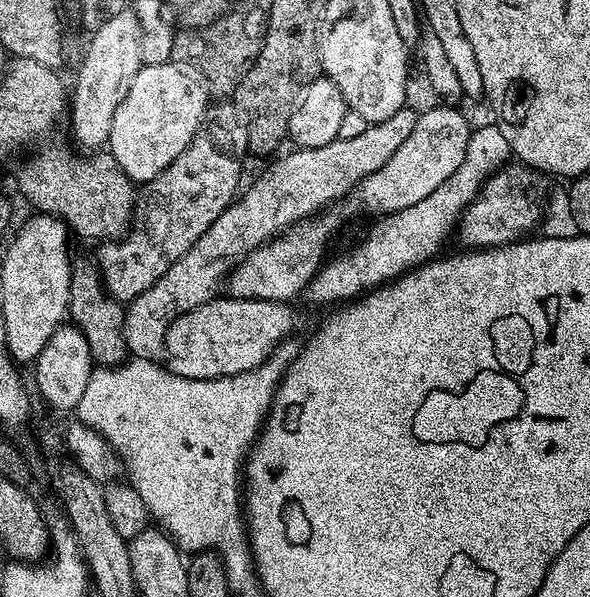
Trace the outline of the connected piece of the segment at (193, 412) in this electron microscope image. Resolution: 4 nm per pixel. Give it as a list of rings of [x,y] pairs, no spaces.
[[[281,343],[264,363],[249,372],[213,380],[182,378],[155,360],[129,359],[119,366],[100,366],[90,374],[82,402],[74,412],[79,423],[104,437],[120,457],[127,483],[141,496],[148,515],[184,554],[215,549],[228,528],[242,524],[242,461],[256,443],[284,372],[296,357],[297,345]]]

